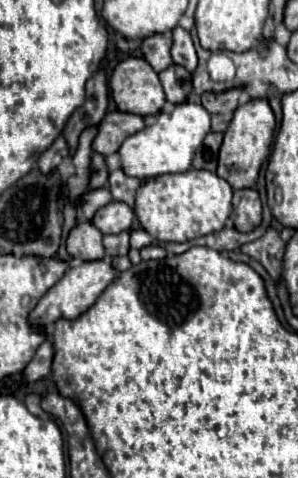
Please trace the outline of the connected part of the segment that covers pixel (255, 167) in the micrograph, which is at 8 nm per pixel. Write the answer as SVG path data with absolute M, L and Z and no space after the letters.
M250 100L244 106L238 106L232 124L224 132L224 142L218 156L218 176L224 178L234 190L254 188L258 180L258 172L266 156L270 154L270 142L274 136L274 114L266 100Z

